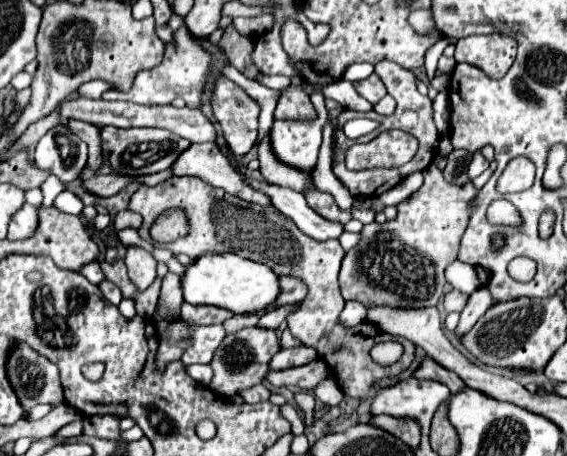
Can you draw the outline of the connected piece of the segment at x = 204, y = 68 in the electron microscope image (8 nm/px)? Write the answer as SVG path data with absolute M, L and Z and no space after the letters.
M180 28L176 30L176 42L178 42L176 48L166 44L164 60L158 66L150 70L140 70L140 74L136 74L134 84L128 92L110 90L102 94L102 100L128 100L136 104L170 104L174 98L184 98L186 106L198 108L202 88L208 82L208 70L212 66L210 54L200 46L200 42L206 42L206 40L198 40L186 28Z

